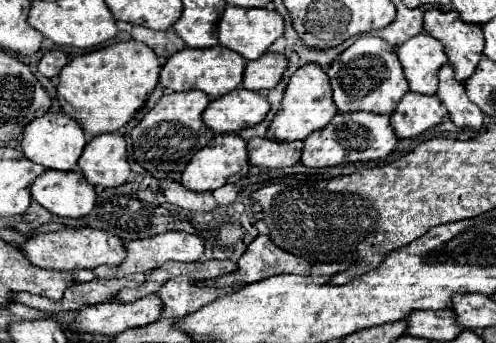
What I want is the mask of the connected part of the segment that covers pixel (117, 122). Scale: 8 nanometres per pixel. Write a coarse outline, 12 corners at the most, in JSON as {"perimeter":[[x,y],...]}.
{"perimeter":[[136,41],[74,57],[58,97],[96,137],[122,129],[156,87]]}

